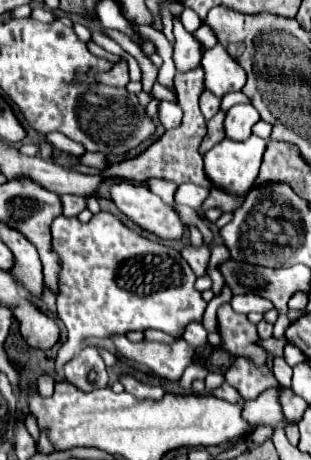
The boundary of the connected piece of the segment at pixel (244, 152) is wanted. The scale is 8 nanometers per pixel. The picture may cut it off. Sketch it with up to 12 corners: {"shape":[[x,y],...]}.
{"shape":[[225,137],[205,153],[205,173],[245,195],[259,175],[267,141]]}

